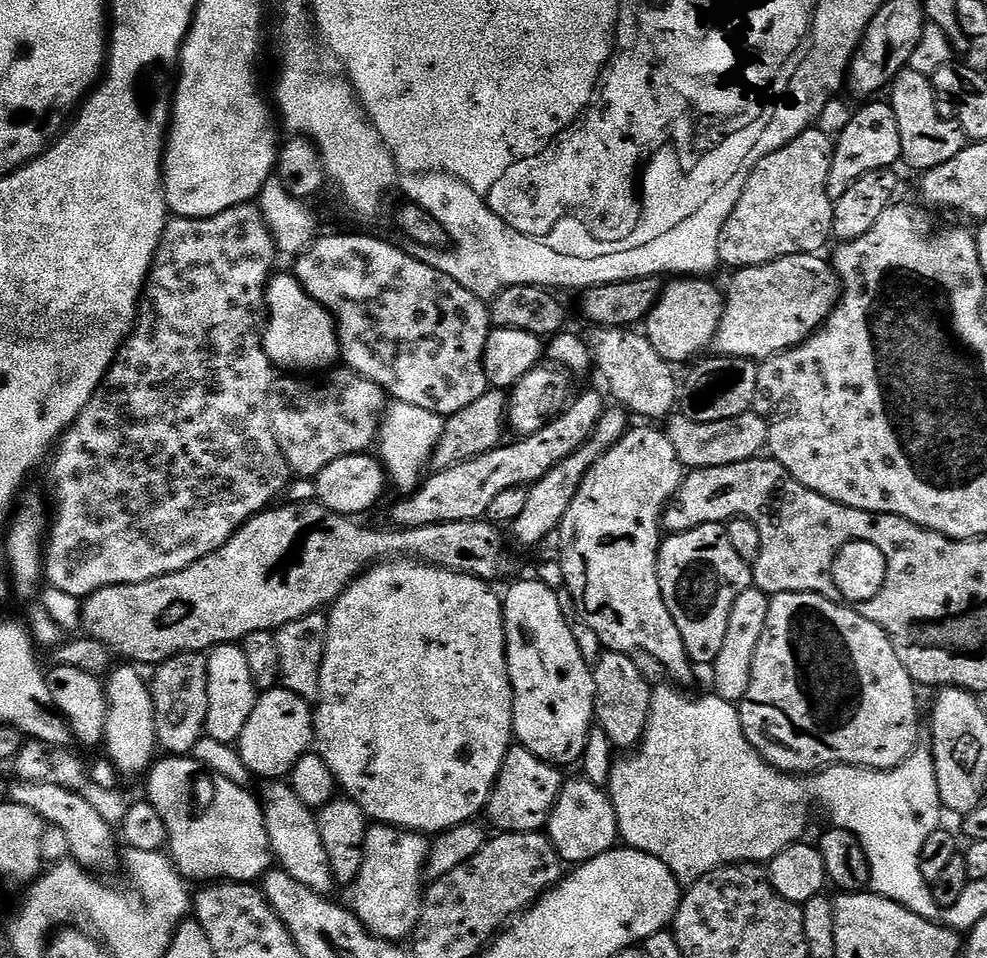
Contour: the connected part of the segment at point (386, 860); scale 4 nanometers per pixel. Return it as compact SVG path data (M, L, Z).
M373 823L369 827L364 843L362 870L351 889L350 903L351 911L355 912L369 936L404 942L416 931L429 847L427 835L409 832L406 828L395 828L393 824Z

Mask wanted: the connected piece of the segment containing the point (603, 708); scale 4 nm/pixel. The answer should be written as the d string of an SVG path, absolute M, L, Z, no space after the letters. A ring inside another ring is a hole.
M601 651L599 660L592 668L594 678L594 690L596 691L596 715L595 723L604 731L606 738L610 738L613 749L635 749L643 741L644 731L648 728L650 718L650 702L652 701L653 685L648 684L646 677L640 673L640 668L635 664L633 657L627 652Z

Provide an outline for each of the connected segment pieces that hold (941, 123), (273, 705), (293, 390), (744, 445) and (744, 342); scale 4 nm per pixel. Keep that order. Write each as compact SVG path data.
M907 67L892 81L891 92L890 103L894 118L898 118L898 134L902 138L900 155L905 165L908 163L910 167L920 168L919 170L942 166L966 147L964 131L955 119L943 120L940 117L940 108L936 105L938 93L932 87L929 77Z
M282 686L260 692L256 697L254 714L246 722L238 741L238 751L242 762L253 777L284 778L293 766L309 755L314 744L314 708L298 694Z
M347 366L337 367L315 378L301 378L296 374L284 374L273 379L268 391L268 413L274 438L286 458L289 469L300 476L315 478L330 462L346 455L367 453L377 443L380 422L386 411L386 393L373 380L360 376Z
M750 411L738 414L738 418L726 418L726 422L694 422L687 414L673 415L667 421L666 431L670 446L678 454L685 469L730 466L738 462L757 459L768 443L768 424L763 416Z
M820 254L787 256L762 266L735 269L731 273L732 281L726 287L722 322L712 340L711 351L717 356L737 356L763 362L809 340L827 322L840 300L840 279L831 263L822 257Z

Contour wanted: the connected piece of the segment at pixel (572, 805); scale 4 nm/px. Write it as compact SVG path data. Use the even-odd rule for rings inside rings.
M576 774L573 780L565 779L560 785L558 802L548 819L546 835L568 866L579 866L598 858L598 854L606 854L611 848L617 847L620 840L620 827L612 797L604 788L585 780L583 775Z

